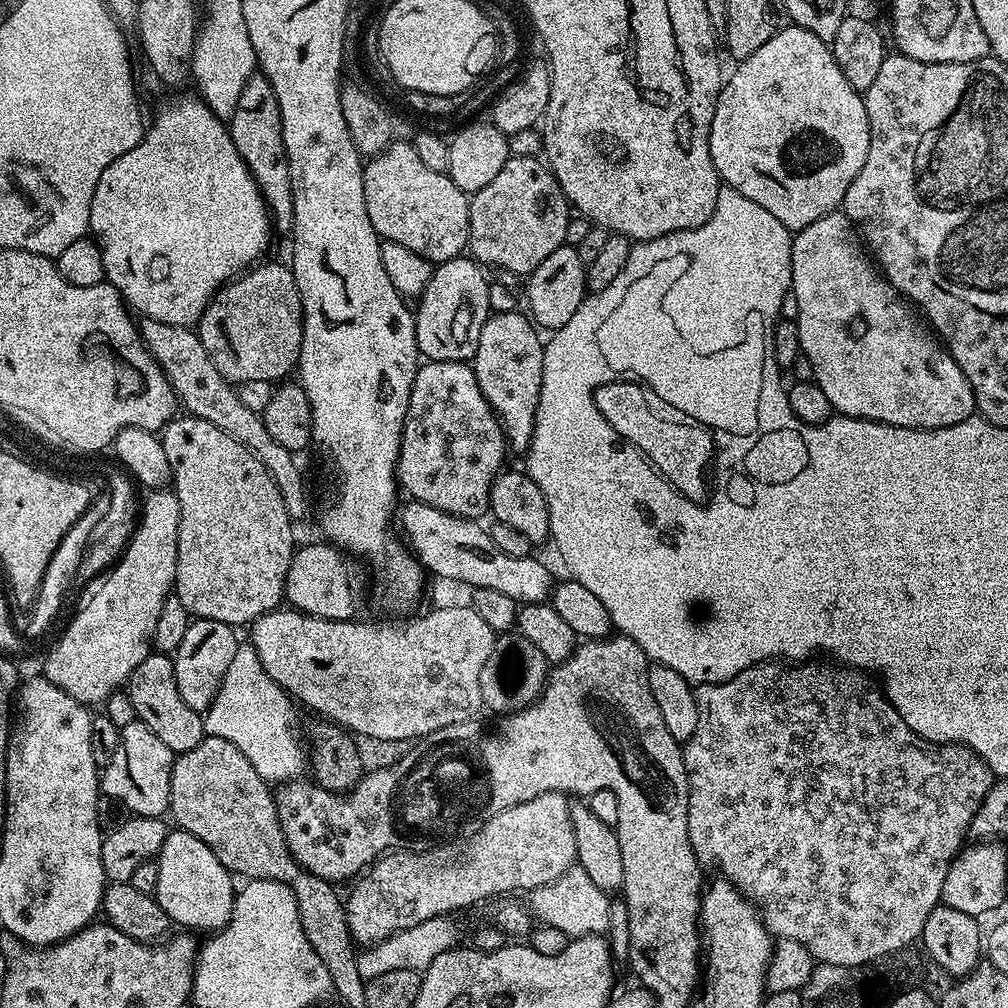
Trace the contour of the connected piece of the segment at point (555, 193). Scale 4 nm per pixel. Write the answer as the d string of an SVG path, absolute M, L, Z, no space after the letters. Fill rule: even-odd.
M512 154L497 176L468 201L467 251L489 269L531 274L554 250L565 247L569 219L569 202L547 163Z

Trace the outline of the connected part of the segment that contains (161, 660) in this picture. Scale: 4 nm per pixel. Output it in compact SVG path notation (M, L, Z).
M153 651L145 660L138 662L138 666L130 674L126 691L130 702L134 702L136 719L150 726L150 730L158 734L158 739L170 746L173 754L179 754L186 750L194 750L194 746L204 740L206 733L203 715L190 710L190 706L182 702L182 694L178 694L175 665L175 659L171 655Z

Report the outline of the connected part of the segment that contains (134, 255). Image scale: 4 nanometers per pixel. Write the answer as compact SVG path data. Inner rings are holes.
M199 95L176 96L168 100L156 112L156 117L151 117L150 123L144 129L144 137L122 158L110 162L106 170L102 170L102 178L98 178L98 186L94 190L94 198L90 206L90 222L88 227L91 235L102 254L102 266L104 278L107 283L115 286L118 294L123 298L125 305L133 313L139 314L146 320L166 322L170 326L182 326L192 328L199 325L200 315L206 310L213 296L230 280L235 280L241 272L253 267L261 259L260 256L268 248L268 243L274 237L274 225L268 215L268 205L264 203L264 196L256 180L250 174L246 162L238 154L238 150L232 141L232 133L229 125L216 117L206 106L206 102Z

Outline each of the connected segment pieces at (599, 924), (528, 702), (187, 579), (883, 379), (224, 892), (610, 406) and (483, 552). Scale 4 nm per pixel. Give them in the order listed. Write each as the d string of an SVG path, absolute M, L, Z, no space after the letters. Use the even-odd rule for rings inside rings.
M578 866L568 868L566 874L554 883L531 889L528 908L531 915L540 921L576 939L580 936L603 935L607 933L610 920L610 898L607 893L595 886L590 876Z
M516 630L497 635L480 679L484 708L503 714L515 714L529 708L543 692L549 671L550 665L542 650L537 650L530 638L521 636Z
M177 415L159 437L170 462L170 484L178 498L180 511L174 594L182 606L186 606L189 617L248 626L259 616L277 611L284 600L284 583L294 551L294 521L264 463L242 446L242 442L197 416Z
M837 210L818 218L818 222L810 222L810 226L799 229L792 237L792 293L798 298L798 338L800 339L800 351L814 366L814 382L830 398L833 409L841 416L852 416L856 420L873 420L889 424L895 428L945 428L954 426L963 420L969 420L976 412L974 402L974 390L970 390L970 382L962 370L958 370L958 362L944 347L931 327L918 315L917 309L887 278L874 263L873 257L866 251L858 229L843 211Z
M169 831L155 865L158 886L154 895L173 925L181 924L184 927L181 929L197 933L215 934L231 922L238 891L237 885L232 885L233 873L214 858L214 850L210 850L202 838L194 838L189 832Z
M621 382L604 384L601 388L596 389L596 393L592 397L602 418L606 418L610 422L610 426L614 426L614 430L623 440L636 445L677 492L682 493L686 499L693 500L695 504L705 503L710 495L710 465L714 460L713 433L695 422L675 424L672 420L663 420L654 409L648 408L649 397L647 395L640 396L640 392L642 393L642 388L639 383Z
M412 500L405 508L403 505L399 509L398 524L412 555L420 561L420 567L431 575L433 572L444 580L468 584L469 589L498 590L514 598L520 606L547 601L552 595L554 579L551 570L542 561L536 560L535 555L510 558L510 554L499 552L492 541L491 531L483 528L483 523L446 514L434 506Z

